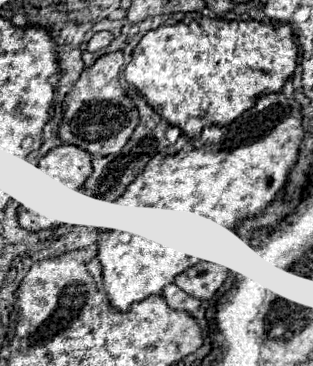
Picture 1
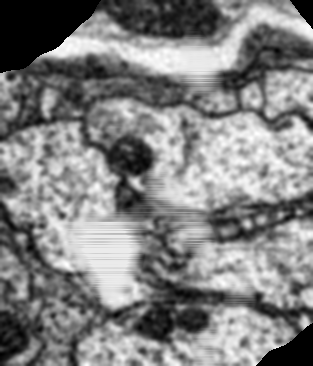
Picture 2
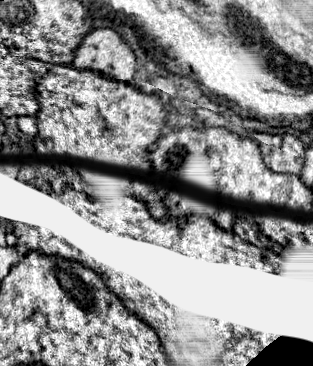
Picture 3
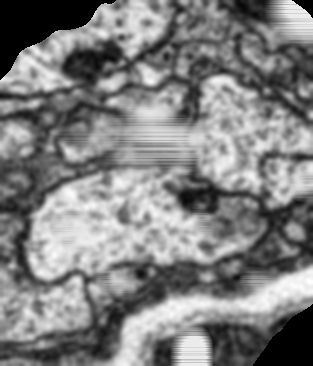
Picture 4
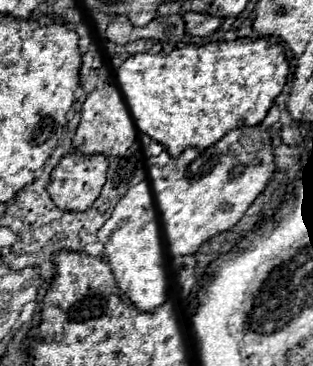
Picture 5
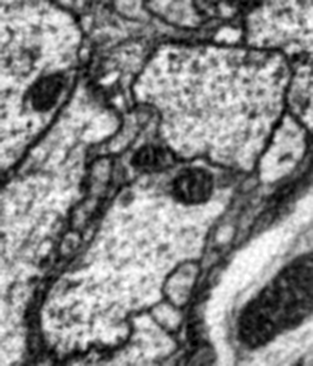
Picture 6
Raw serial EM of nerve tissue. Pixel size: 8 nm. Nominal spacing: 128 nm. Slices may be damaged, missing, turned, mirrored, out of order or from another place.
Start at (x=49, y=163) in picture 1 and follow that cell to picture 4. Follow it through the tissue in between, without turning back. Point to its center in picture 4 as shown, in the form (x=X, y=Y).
(x=104, y=136)

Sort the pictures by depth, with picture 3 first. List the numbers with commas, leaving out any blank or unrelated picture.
3, 6, 2, 4, 5, 1

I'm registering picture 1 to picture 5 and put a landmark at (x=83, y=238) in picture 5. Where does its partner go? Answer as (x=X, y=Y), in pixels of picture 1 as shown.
(x=63, y=259)

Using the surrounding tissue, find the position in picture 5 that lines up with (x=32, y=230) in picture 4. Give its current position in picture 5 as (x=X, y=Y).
(x=102, y=291)

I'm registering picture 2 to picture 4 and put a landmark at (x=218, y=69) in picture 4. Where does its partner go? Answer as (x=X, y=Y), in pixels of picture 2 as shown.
(x=65, y=275)

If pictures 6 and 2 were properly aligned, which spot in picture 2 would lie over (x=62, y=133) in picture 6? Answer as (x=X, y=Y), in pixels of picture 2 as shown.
(x=172, y=289)

